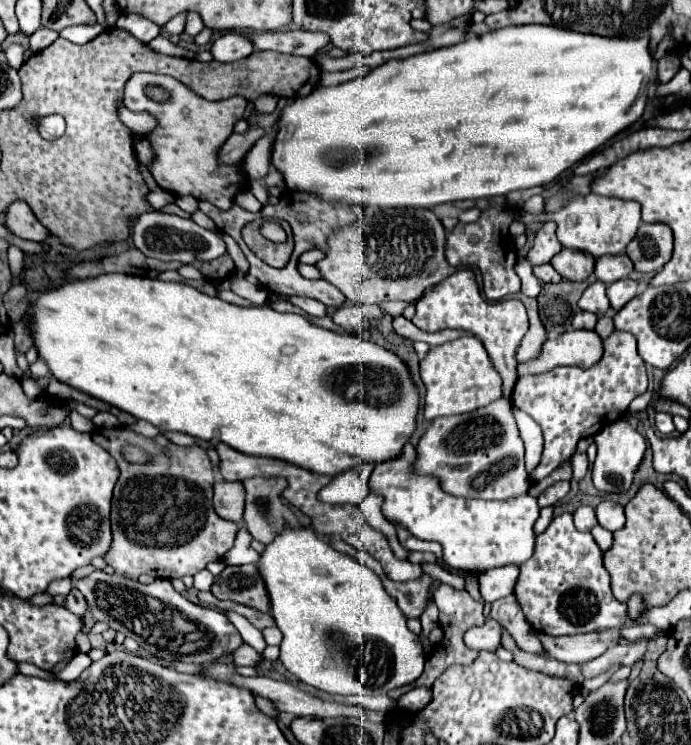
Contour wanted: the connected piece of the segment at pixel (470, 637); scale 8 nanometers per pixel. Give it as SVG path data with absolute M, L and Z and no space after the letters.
M487 619L487 623L479 625L479 627L471 627L465 635L463 641L469 649L475 651L495 651L501 643L501 625L493 619Z

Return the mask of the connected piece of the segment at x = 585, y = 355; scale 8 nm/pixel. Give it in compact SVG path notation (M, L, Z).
M567 331L557 339L547 339L535 359L517 363L517 377L547 373L557 365L591 367L603 355L603 341L595 331Z

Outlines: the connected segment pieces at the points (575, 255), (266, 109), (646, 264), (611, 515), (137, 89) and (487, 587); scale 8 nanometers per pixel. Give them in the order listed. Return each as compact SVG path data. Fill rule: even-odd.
M561 249L559 255L551 259L551 265L553 269L557 269L557 273L563 279L585 281L593 275L595 257L581 253L581 251L573 251L573 249Z
M265 93L265 95L261 95L261 97L255 101L255 109L257 109L259 113L273 113L273 111L277 109L277 101L279 101L279 97L275 97L275 95L271 95L271 93Z
M641 223L635 239L627 245L627 255L641 273L659 271L673 253L673 231L665 223Z
M601 501L597 507L597 521L601 527L605 527L607 531L617 531L625 525L625 513L623 507L619 503L613 501Z
M135 73L125 85L123 103L135 113L147 111L157 119L157 127L147 137L153 149L153 161L149 163L149 171L165 191L177 197L193 195L199 201L209 201L217 205L219 209L229 209L233 205L235 195L247 185L247 179L245 175L241 175L241 167L221 165L217 161L217 151L233 133L233 125L243 117L247 107L245 97L233 95L221 101L207 101L173 77L157 73ZM145 85L165 87L171 93L171 99L167 103L151 101L143 93Z
M497 567L483 571L479 575L479 585L481 585L481 595L487 603L493 603L501 597L507 597L513 593L515 581L519 575L519 567Z

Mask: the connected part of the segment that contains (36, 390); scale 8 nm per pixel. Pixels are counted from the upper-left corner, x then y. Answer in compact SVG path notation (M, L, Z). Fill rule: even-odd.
M32 377L28 379L22 378L20 381L25 395L30 399L37 398L43 392L43 386L39 384L38 380Z

